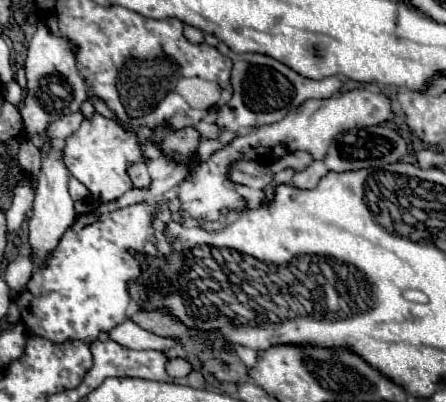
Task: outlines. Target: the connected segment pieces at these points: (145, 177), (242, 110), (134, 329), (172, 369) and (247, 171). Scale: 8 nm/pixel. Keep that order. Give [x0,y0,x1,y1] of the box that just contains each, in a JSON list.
[[128,162,152,189],[216,42,342,132],[108,320,176,352],[166,358,192,378],[228,160,272,190]]

